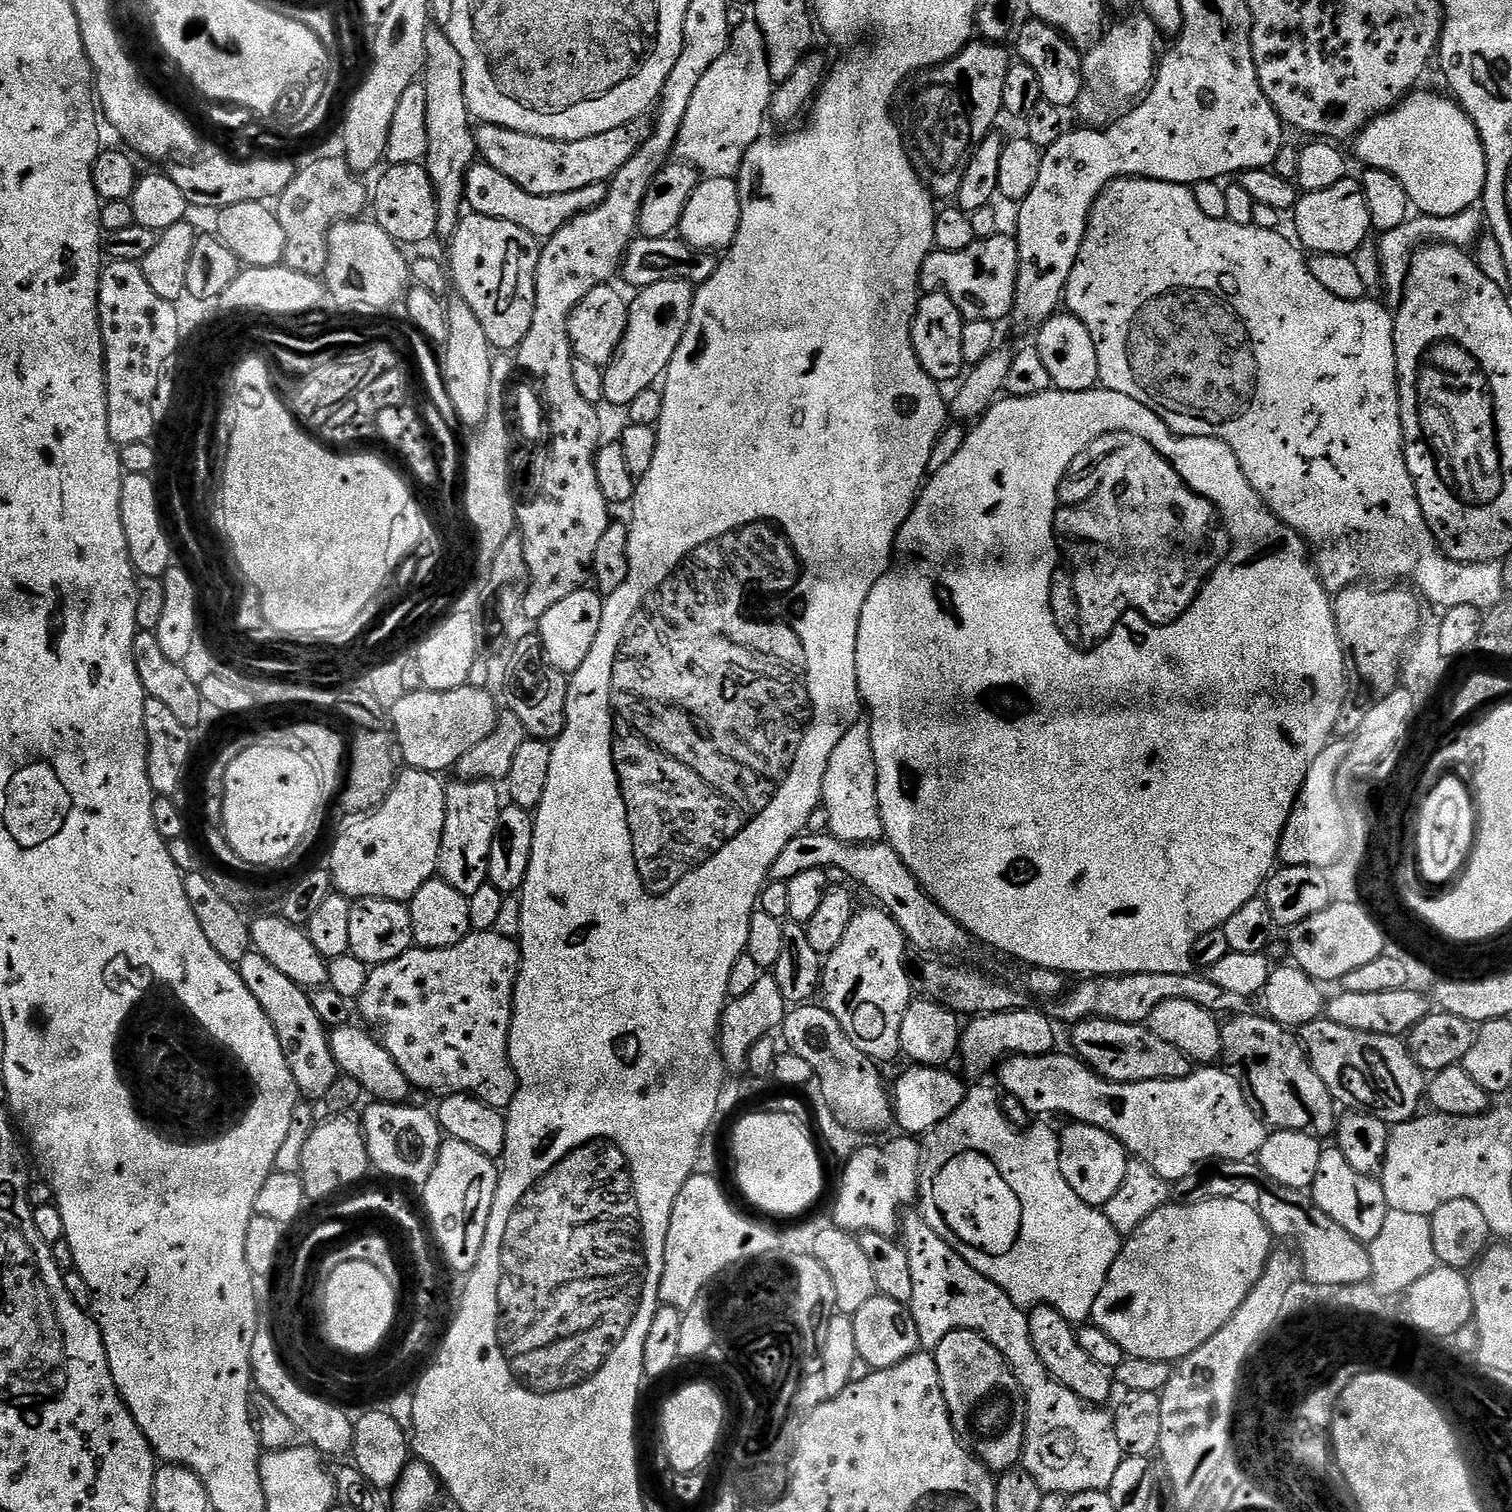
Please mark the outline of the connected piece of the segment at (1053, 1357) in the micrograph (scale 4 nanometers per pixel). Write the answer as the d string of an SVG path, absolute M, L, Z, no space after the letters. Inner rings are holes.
M1039 1304L1028 1312L1028 1325L1030 1326L1030 1338L1034 1342L1034 1350L1046 1366L1046 1370L1052 1375L1053 1380L1062 1386L1069 1388L1078 1398L1082 1398L1086 1404L1104 1406L1108 1399L1111 1401L1112 1388L1114 1389L1113 1369L1106 1366L1098 1366L1094 1358L1086 1355L1086 1350L1078 1346L1076 1341L1077 1329L1069 1320L1062 1318L1058 1310L1054 1310L1049 1304Z

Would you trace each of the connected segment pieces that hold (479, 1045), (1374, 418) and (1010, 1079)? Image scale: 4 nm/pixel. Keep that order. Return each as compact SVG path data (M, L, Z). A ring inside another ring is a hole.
M495 930L490 932L469 932L458 946L446 946L445 948L407 948L402 955L385 964L377 964L369 971L368 981L358 997L360 1012L372 1024L380 1027L379 1035L386 1050L390 1050L390 1058L398 1062L402 1074L406 1074L409 1085L413 1089L425 1088L428 1092L470 1092L485 1100L490 1106L506 1110L516 1098L516 1071L508 1057L508 1035L512 1025L512 999L516 993L516 979L520 973L520 946L516 940L506 938Z
M1139 178L1113 180L1100 193L1099 198L1096 199L1095 206L1092 207L1092 212L1088 215L1088 232L1084 236L1082 250L1078 250L1078 258L1074 262L1074 270L1070 270L1070 278L1068 279L1068 285L1064 288L1063 298L1063 303L1066 305L1066 308L1068 304L1067 311L1071 315L1077 316L1086 326L1086 330L1090 330L1090 338L1094 338L1094 350L1098 354L1100 384L1112 392L1126 394L1130 398L1134 398L1134 402L1142 402L1142 406L1154 410L1154 414L1158 414L1158 418L1162 418L1162 422L1166 422L1166 426L1170 426L1170 430L1178 436L1205 436L1206 438L1218 438L1222 442L1226 442L1226 446L1230 446L1230 450L1234 450L1234 458L1238 458L1238 466L1242 466L1242 474L1246 474L1246 482L1250 482L1250 486L1259 494L1266 507L1282 523L1293 528L1314 549L1315 555L1318 557L1320 579L1324 581L1324 586L1328 589L1329 593L1335 594L1341 592L1344 588L1360 586L1365 582L1410 582L1411 587L1418 590L1419 595L1427 603L1429 600L1430 603L1437 604L1440 610L1447 610L1454 606L1474 606L1481 610L1494 607L1506 595L1503 563L1499 560L1491 560L1490 562L1482 562L1481 564L1463 564L1460 560L1451 560L1447 552L1436 543L1431 530L1428 529L1428 523L1424 521L1422 506L1416 497L1414 482L1410 478L1410 470L1406 466L1406 458L1404 457L1404 435L1402 434L1402 418L1400 417L1400 391L1398 390L1396 355L1394 354L1393 313L1383 303L1380 305L1378 301L1371 300L1371 298L1347 300L1346 298L1338 298L1334 294L1330 294L1330 290L1325 290L1314 279L1314 274L1310 274L1310 266L1308 265L1305 253L1291 239L1288 241L1282 233L1283 231L1280 230L1262 230L1261 228L1257 228L1253 223L1247 224L1246 226L1238 226L1229 220L1206 218L1206 214L1202 214L1202 209L1198 206L1198 198L1194 198L1192 188L1187 184L1171 184L1170 182L1162 182L1161 180L1142 180Z
M1056 1055L1007 1057L999 1065L999 1087L1005 1093L1008 1091L1028 1112L1057 1112L1060 1116L1072 1116L1068 1118L1075 1123L1106 1130L1118 1138L1118 1142L1122 1142L1125 1150L1135 1159L1146 1162L1169 1182L1186 1179L1199 1164L1207 1160L1248 1162L1259 1157L1269 1129L1256 1111L1244 1085L1231 1071L1220 1066L1200 1066L1186 1078L1119 1084L1100 1076L1075 1055Z

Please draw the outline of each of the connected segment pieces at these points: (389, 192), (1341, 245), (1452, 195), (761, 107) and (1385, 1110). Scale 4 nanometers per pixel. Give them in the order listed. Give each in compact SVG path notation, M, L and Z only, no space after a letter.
M423 163L394 164L384 169L370 200L370 212L372 208L376 225L386 230L386 234L401 246L424 244L433 239L438 224L438 202L428 169Z
M1345 178L1342 182L1334 182L1334 186L1326 190L1303 193L1297 199L1295 216L1297 236L1295 239L1301 249L1312 254L1321 252L1352 256L1367 242L1368 232L1373 231L1370 206L1366 206L1366 194L1359 179L1356 178Z
M1413 90L1396 105L1371 122L1354 137L1356 156L1364 168L1386 170L1402 182L1411 207L1422 216L1453 216L1475 209L1481 203L1486 186L1486 158L1474 122L1451 95Z
M754 22L740 24L731 29L728 37L728 49L702 74L702 82L694 89L694 98L686 106L686 116L676 138L675 155L686 164L692 164L696 171L705 177L733 178L739 173L744 156L755 140L760 139L764 128L764 116L769 115L772 107L774 83L768 69L768 54L763 35Z
M1319 1018L1300 1028L1298 1039L1337 1105L1367 1112L1389 1126L1413 1119L1421 1111L1420 1100L1422 1104L1426 1096L1426 1073L1401 1037L1346 1030L1338 1022Z

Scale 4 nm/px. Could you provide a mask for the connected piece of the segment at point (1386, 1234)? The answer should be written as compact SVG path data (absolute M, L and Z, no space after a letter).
M1389 1209L1386 1221L1382 1222L1381 1233L1370 1242L1372 1283L1386 1298L1392 1298L1398 1294L1403 1295L1407 1290L1418 1282L1418 1278L1426 1278L1430 1270L1438 1267L1438 1259L1434 1248L1434 1234L1432 1233L1431 1219L1422 1214L1403 1213Z

